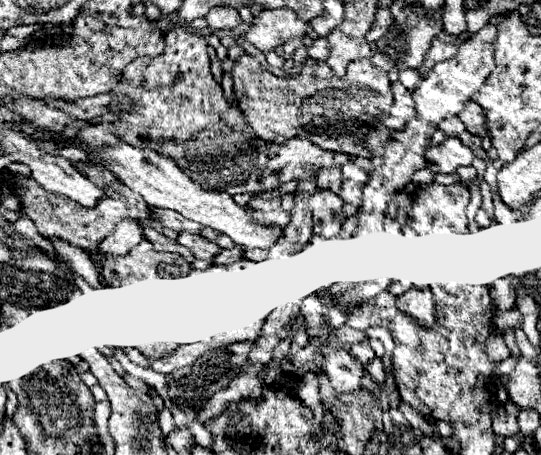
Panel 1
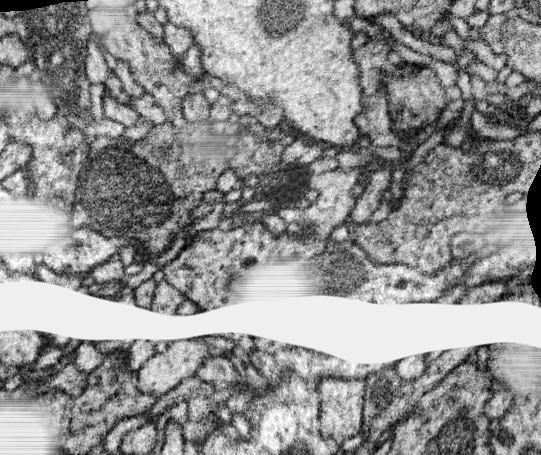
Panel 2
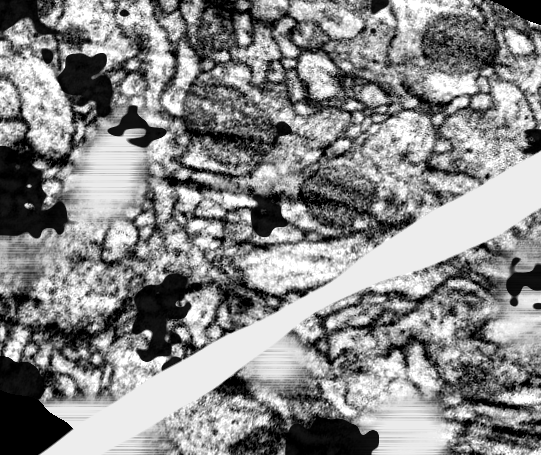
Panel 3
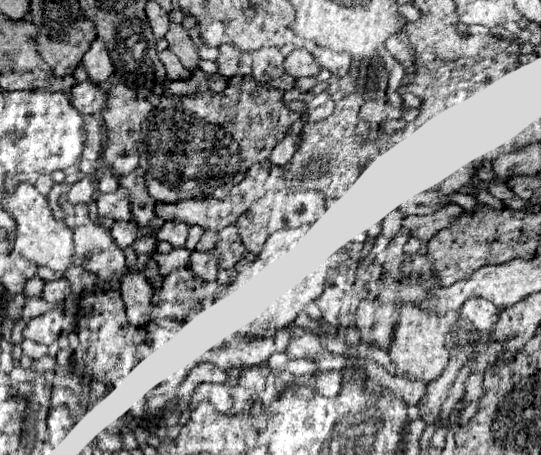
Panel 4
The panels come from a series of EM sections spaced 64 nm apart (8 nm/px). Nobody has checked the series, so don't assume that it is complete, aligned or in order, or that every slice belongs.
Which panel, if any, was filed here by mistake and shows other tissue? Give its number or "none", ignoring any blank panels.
none

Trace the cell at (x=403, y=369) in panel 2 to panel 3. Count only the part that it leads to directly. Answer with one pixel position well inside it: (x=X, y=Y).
(x=422, y=374)

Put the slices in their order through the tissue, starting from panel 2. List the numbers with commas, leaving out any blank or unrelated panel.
2, 4, 3, 1

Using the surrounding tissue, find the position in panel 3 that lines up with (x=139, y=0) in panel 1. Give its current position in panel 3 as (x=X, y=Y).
(x=477, y=93)

